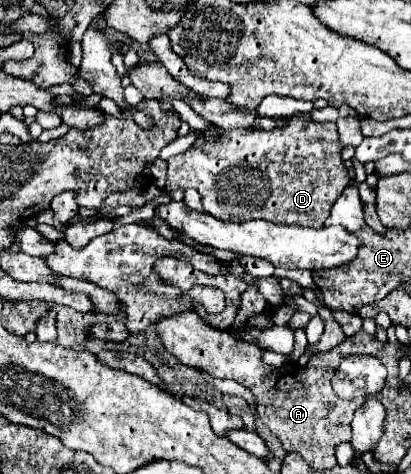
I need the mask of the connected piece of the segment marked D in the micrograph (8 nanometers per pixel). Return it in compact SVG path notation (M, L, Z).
M306 113L290 117L284 127L272 131L220 129L208 125L204 131L198 131L192 149L168 159L168 189L196 189L202 195L202 209L222 221L242 223L264 219L286 225L298 223L304 227L322 227L332 205L350 183L340 151L336 123L312 123Z

